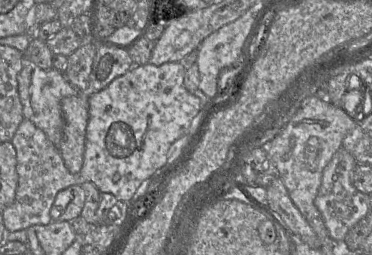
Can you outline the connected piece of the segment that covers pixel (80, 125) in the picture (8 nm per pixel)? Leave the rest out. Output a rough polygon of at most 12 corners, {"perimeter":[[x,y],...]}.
{"perimeter":[[89,95],[61,100],[65,122],[59,151],[79,175],[84,161]]}

